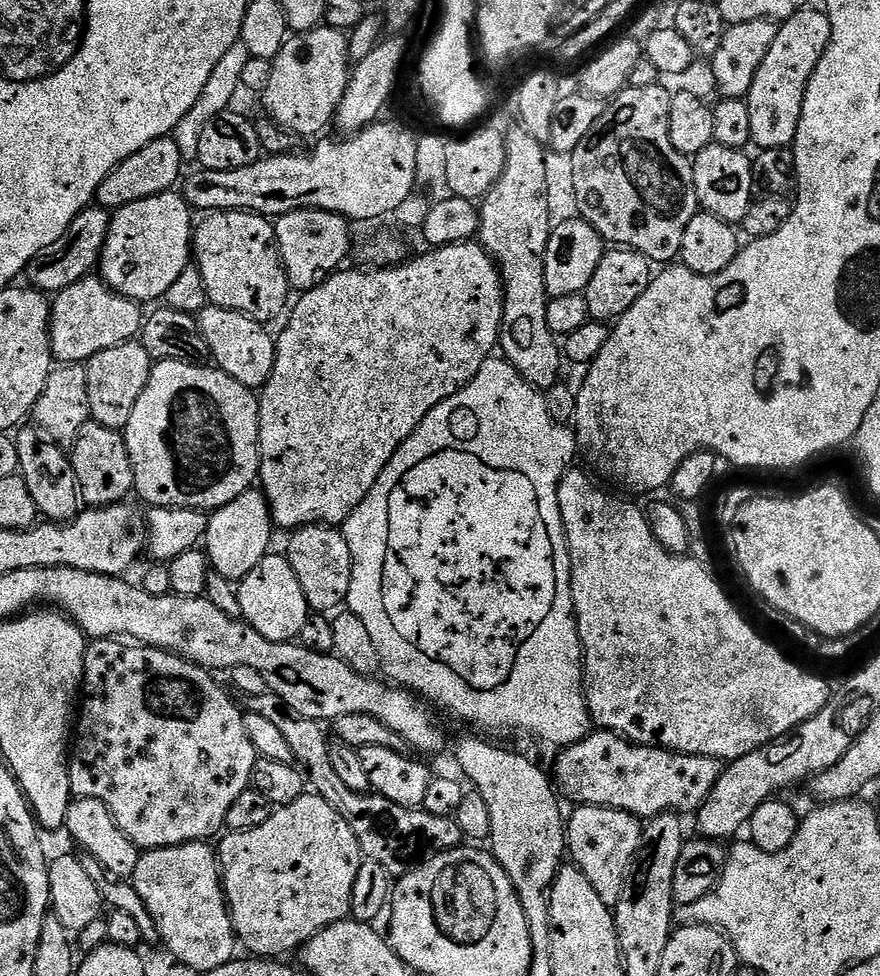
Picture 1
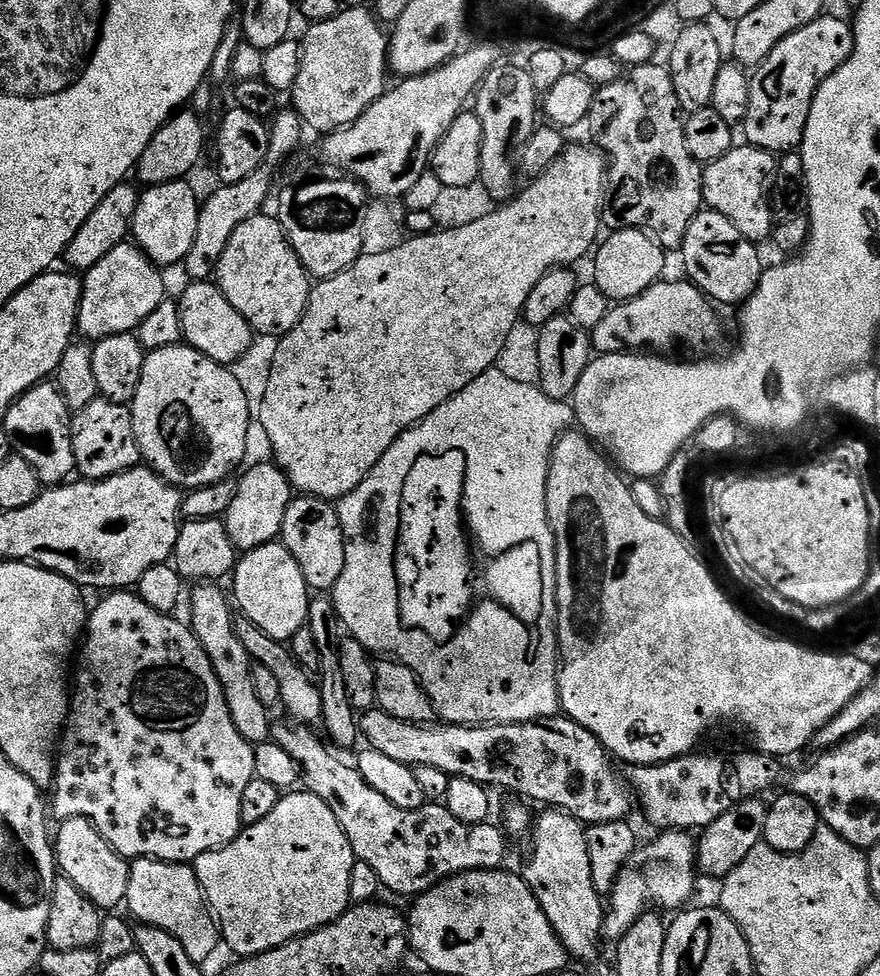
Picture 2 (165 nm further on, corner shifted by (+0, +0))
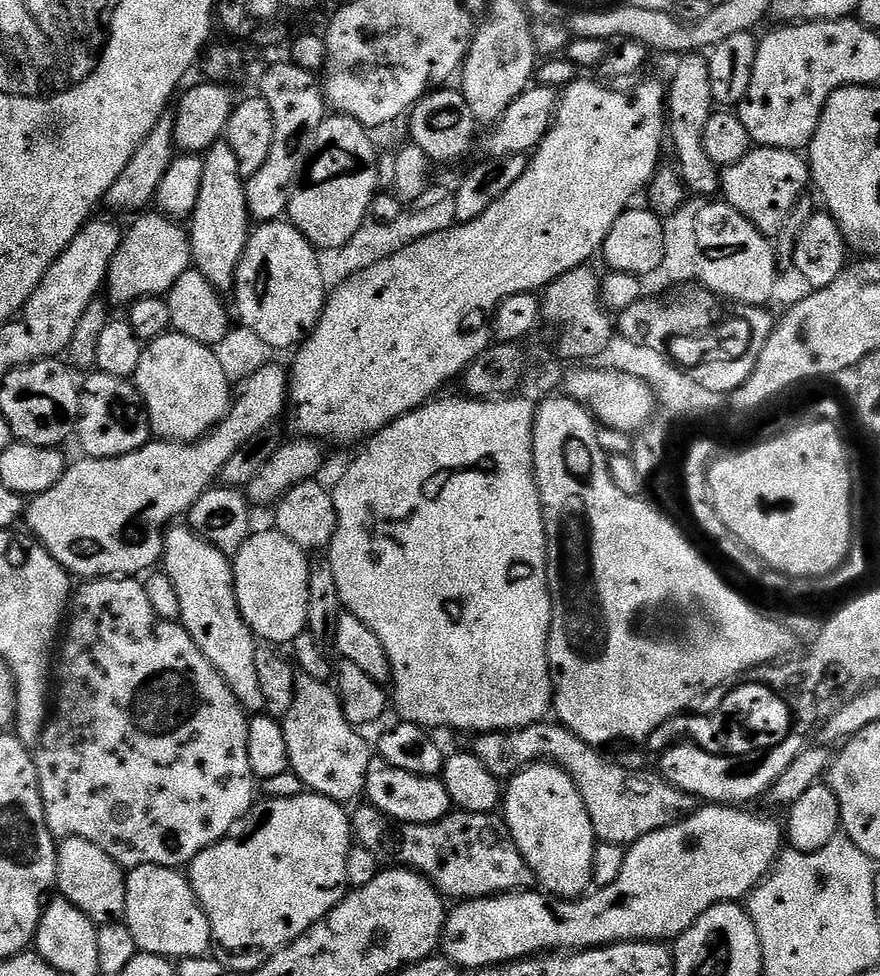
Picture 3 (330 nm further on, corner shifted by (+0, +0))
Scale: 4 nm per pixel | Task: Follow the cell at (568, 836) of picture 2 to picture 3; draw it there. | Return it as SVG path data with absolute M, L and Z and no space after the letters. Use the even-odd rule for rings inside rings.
M551 762L529 764L511 777L502 792L502 818L507 822L522 858L536 875L537 885L545 893L556 898L575 900L589 891L592 884L594 850L598 843L596 831L575 782L559 764Z

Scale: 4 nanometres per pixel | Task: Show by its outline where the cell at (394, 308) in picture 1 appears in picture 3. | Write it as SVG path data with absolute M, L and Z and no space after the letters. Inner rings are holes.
M583 78L573 80L567 88L563 89L556 106L552 126L544 135L544 140L531 153L528 168L522 174L522 178L518 178L518 182L514 182L514 186L510 186L510 190L506 190L506 194L502 194L502 198L493 202L486 210L486 214L474 218L468 224L457 222L440 233L422 237L404 249L398 250L393 256L369 263L331 289L330 295L324 301L324 309L320 315L320 321L316 324L316 329L308 335L303 344L295 349L296 361L293 362L292 368L290 367L290 416L292 412L292 428L296 431L293 433L300 438L325 436L326 439L337 440L340 444L352 444L355 440L364 442L380 433L389 424L394 423L398 417L423 408L433 397L443 393L440 391L455 376L456 379L463 377L469 366L483 352L488 351L494 340L490 321L496 315L496 307L503 300L516 296L519 292L539 293L562 274L575 268L585 267L591 261L588 259L595 252L597 255L603 249L614 222L618 222L622 213L633 207L635 200L632 199L639 192L641 195L656 177L662 164L660 151L663 148L666 148L665 85L660 85L656 80L644 80L633 90L632 97L628 97L623 96L620 92L615 92L612 88L607 88L604 84L595 84L592 80L583 80Z

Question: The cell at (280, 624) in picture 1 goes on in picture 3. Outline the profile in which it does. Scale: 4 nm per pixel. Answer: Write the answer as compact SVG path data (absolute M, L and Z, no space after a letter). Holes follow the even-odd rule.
M256 530L238 549L231 565L236 601L252 635L272 646L291 645L308 628L310 574L304 549L281 532Z

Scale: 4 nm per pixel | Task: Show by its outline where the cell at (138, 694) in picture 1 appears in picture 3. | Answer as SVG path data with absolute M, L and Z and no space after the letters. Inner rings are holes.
M92 578L81 584L84 585L75 589L74 599L70 604L70 619L67 621L66 635L63 637L64 657L58 660L60 693L57 696L55 693L54 711L48 723L44 725L39 744L34 748L46 826L57 841L77 836L86 838L86 842L94 842L94 846L106 850L106 854L110 854L110 858L114 858L114 862L118 862L125 870L147 864L183 869L192 863L199 852L225 839L235 829L232 827L244 815L247 817L251 813L253 803L257 799L258 781L250 770L248 753L249 713L245 712L228 683L221 678L218 670L214 670L214 666L205 658L202 650L198 650L188 631L179 623L162 619L154 610L154 606L150 606L150 598L146 598L146 590L139 579Z

